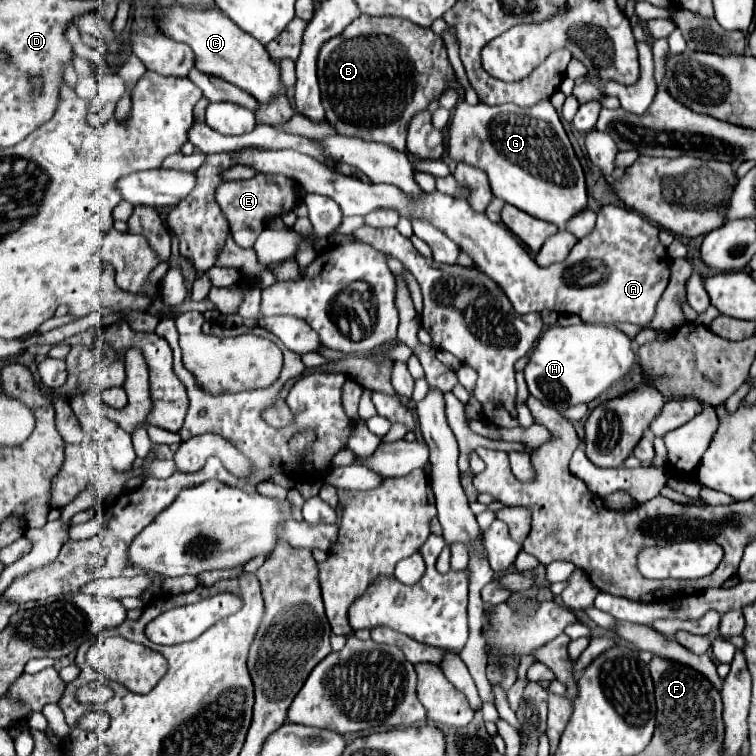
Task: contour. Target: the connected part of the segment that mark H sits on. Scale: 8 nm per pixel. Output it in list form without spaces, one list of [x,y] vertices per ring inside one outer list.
[[[580,323],[572,327],[554,325],[546,329],[524,369],[530,395],[548,407],[566,411],[580,403],[592,403],[606,393],[612,383],[622,381],[638,361],[638,353],[632,347],[632,339],[610,325]]]

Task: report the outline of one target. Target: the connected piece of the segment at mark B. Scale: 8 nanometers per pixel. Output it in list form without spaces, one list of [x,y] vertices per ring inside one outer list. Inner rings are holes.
[[[362,15],[354,19],[338,37],[332,37],[328,43],[324,43],[318,55],[318,83],[322,91],[326,121],[330,123],[330,127],[338,135],[358,137],[362,141],[380,141],[400,151],[406,151],[404,139],[406,139],[406,127],[410,119],[420,109],[426,109],[434,97],[440,97],[444,89],[448,87],[456,89],[452,79],[454,79],[454,71],[448,61],[444,39],[436,35],[432,29],[428,29],[428,35],[426,35],[426,31],[414,27],[410,21],[404,21],[400,17],[378,19],[378,17]],[[406,29],[416,29],[420,33],[412,35],[410,39],[404,39],[406,43],[394,43],[392,33],[406,31]]]

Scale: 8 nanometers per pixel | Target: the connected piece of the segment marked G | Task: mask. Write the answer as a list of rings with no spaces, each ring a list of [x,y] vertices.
[[[460,101],[450,119],[448,155],[454,161],[482,169],[490,179],[494,197],[558,229],[564,229],[570,217],[588,209],[582,165],[550,101],[540,101],[526,109],[512,103],[490,107]]]

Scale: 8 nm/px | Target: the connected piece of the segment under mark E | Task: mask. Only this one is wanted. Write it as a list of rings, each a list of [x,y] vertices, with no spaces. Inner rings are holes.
[[[260,173],[248,181],[226,181],[224,185],[218,187],[216,201],[222,207],[228,223],[230,223],[232,237],[236,239],[236,243],[240,247],[252,247],[264,229],[264,219],[280,217],[282,213],[292,211],[296,207],[296,203],[300,201],[300,195],[290,177]]]

